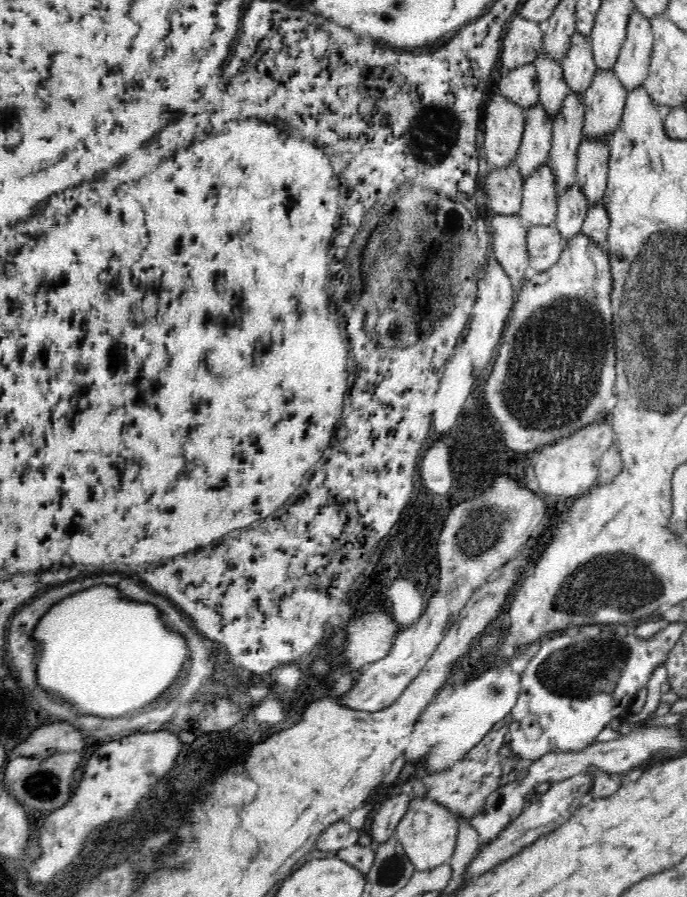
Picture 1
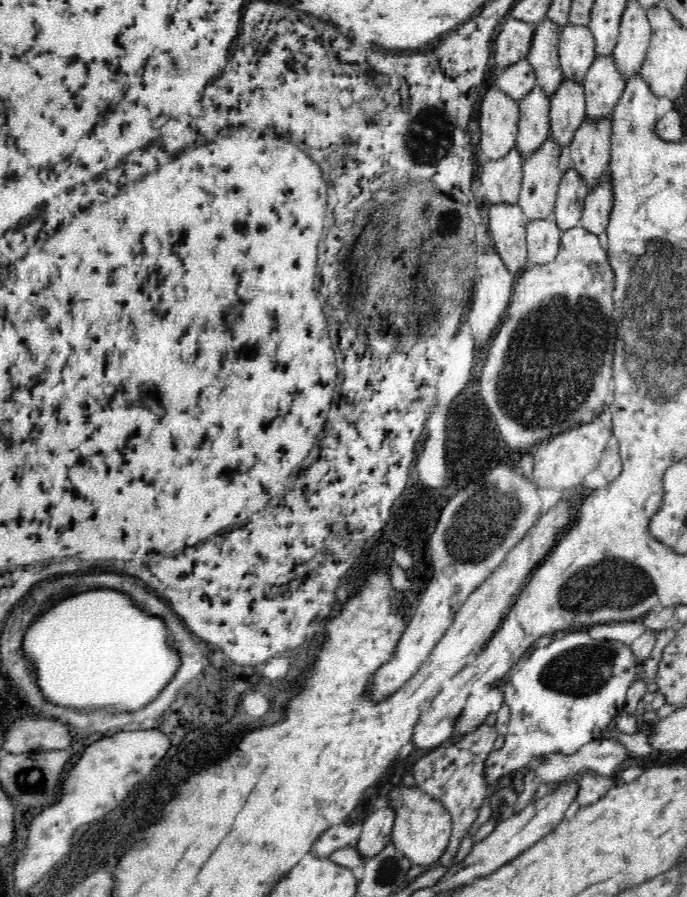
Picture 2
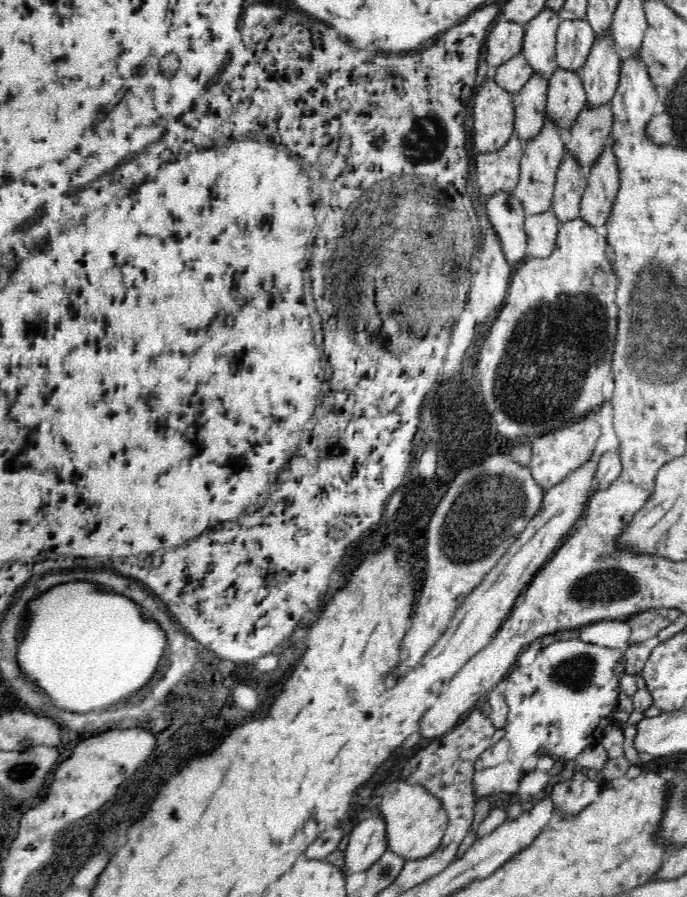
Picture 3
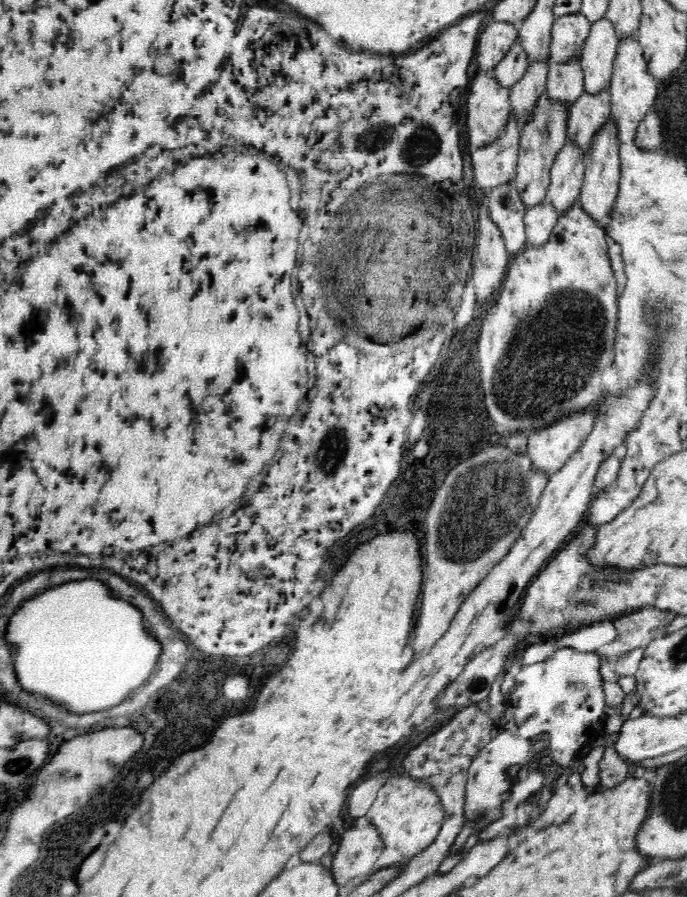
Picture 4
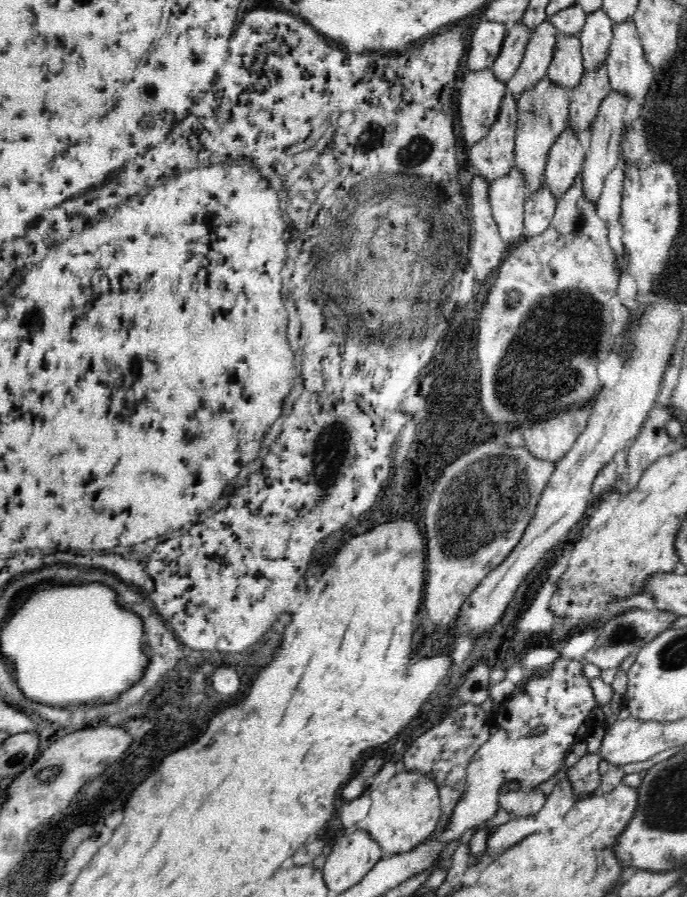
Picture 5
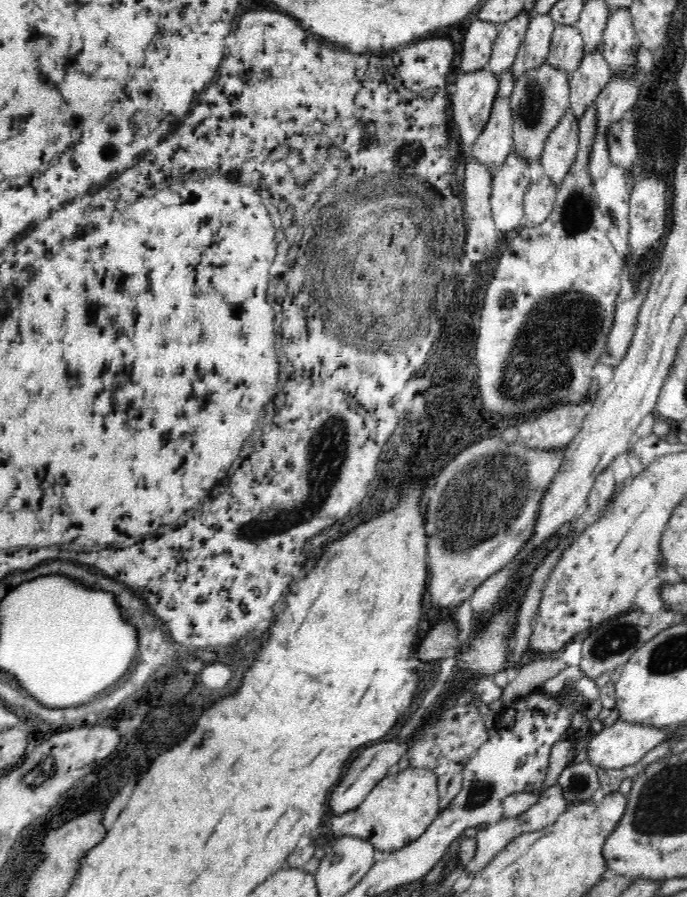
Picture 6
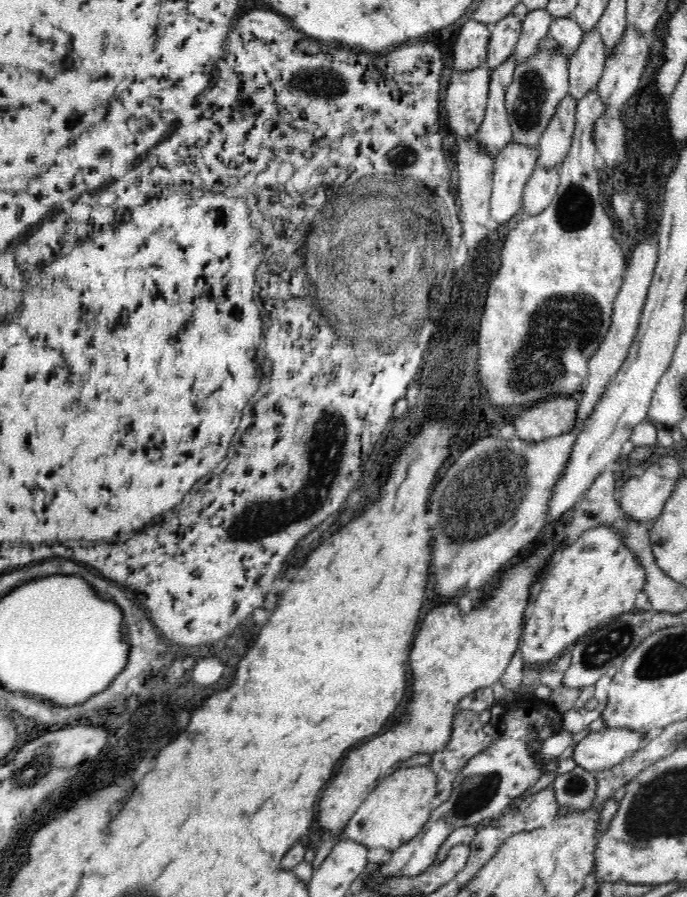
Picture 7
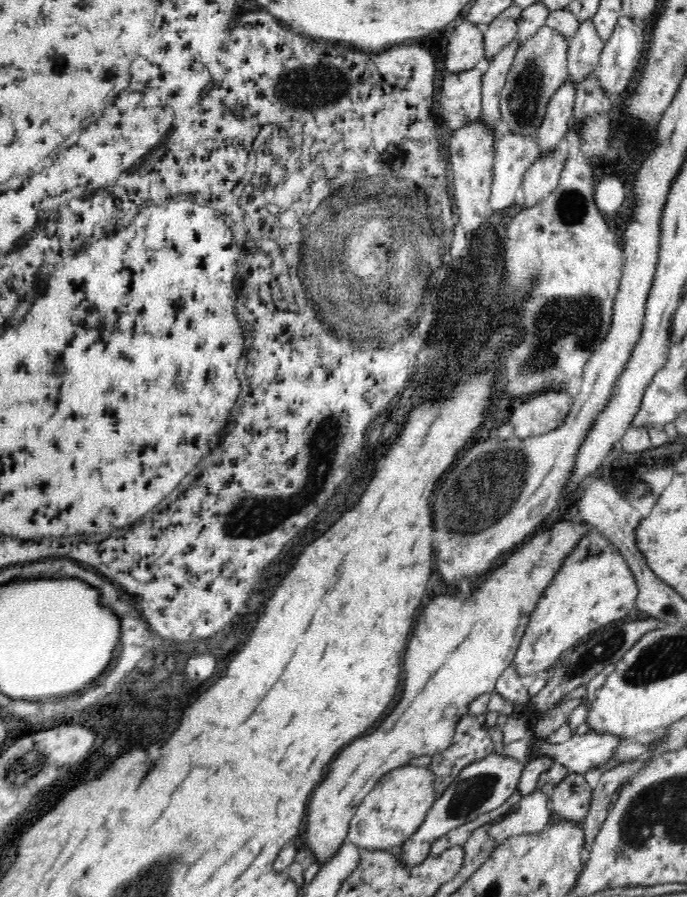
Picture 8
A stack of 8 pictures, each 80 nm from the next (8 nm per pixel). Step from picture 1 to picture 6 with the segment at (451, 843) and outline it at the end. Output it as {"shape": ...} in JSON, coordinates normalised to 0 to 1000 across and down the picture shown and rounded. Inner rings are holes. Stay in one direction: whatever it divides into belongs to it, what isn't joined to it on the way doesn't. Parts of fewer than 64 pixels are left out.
{"shape":[[[600,856],[559,866],[524,896],[524,907],[504,921],[498,931],[512,931],[544,943],[544,961],[562,958],[562,951],[590,945],[611,935],[624,919],[640,907],[636,865],[614,856]]]}

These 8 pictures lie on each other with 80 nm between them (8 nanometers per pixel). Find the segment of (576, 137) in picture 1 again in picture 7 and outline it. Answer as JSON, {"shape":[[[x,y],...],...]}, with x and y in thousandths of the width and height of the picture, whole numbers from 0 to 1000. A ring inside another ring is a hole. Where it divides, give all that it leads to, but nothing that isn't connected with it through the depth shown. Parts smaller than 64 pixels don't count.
{"shape":[[[833,18],[803,20],[798,33],[808,45],[808,58],[824,65],[838,58],[844,45],[847,45],[849,33]]]}

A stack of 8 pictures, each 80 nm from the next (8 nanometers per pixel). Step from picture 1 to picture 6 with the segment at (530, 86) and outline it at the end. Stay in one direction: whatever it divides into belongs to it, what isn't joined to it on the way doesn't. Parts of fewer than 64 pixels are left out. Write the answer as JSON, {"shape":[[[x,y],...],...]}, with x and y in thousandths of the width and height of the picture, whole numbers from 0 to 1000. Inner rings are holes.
{"shape":[[[760,9],[760,13],[754,18],[734,25],[728,35],[725,35],[709,72],[709,76],[723,86],[745,77],[748,65],[754,60],[760,45],[763,45],[770,25],[770,11]]]}

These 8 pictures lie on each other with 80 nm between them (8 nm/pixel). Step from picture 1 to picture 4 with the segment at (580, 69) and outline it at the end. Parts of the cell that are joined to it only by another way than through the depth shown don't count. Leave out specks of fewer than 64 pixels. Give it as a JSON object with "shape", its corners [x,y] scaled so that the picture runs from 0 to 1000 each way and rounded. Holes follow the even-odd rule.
{"shape":[[[846,13],[808,20],[801,33],[801,69],[821,71],[831,66],[844,66],[859,29],[860,25]]]}

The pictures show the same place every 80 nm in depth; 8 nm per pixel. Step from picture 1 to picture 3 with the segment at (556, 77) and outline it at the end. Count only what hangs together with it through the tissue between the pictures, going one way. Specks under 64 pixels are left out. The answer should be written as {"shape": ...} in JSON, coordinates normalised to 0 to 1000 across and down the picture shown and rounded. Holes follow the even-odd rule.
{"shape":[[[792,7],[792,11],[763,28],[760,60],[773,71],[776,80],[792,85],[795,90],[814,76],[809,70],[809,36],[815,29],[812,14]]]}

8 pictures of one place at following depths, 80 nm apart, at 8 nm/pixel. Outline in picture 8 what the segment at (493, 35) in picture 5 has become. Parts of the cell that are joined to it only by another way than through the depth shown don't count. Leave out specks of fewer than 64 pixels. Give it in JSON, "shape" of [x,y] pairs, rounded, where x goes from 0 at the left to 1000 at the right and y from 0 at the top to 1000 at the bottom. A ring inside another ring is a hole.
{"shape":[[[668,22],[662,26],[664,33],[656,33],[655,45],[648,55],[649,78],[658,81],[690,77],[693,71],[706,65],[705,37],[693,26]]]}

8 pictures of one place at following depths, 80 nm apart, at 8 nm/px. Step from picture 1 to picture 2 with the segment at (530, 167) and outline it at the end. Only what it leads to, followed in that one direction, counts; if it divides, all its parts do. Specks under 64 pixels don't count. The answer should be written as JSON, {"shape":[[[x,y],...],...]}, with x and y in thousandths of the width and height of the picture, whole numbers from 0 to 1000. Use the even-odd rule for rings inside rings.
{"shape":[[[780,96],[760,113],[754,113],[753,165],[761,178],[786,166],[802,151],[801,118],[795,104]]]}

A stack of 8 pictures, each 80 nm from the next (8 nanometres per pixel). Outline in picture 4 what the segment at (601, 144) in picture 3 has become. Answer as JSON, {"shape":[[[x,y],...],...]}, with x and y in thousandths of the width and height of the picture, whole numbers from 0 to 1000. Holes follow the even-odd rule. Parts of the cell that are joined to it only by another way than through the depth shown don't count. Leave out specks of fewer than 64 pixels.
{"shape":[[[881,99],[870,106],[852,103],[828,123],[825,155],[853,171],[885,129],[889,129],[888,100]]]}

